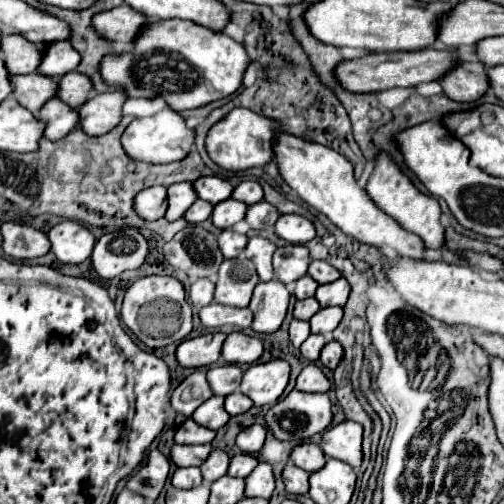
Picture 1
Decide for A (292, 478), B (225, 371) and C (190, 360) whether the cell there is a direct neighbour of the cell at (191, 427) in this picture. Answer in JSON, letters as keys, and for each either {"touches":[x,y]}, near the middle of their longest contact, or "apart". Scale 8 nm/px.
{"A":"apart","B":"apart","C":"apart"}

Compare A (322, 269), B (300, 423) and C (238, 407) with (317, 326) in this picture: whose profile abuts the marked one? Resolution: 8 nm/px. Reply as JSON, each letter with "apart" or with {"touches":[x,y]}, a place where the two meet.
{"A":"apart","B":"apart","C":"apart"}

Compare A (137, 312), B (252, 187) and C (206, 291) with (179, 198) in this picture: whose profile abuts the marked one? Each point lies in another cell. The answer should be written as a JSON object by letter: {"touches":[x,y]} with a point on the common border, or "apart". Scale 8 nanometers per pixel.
{"A":"apart","B":"apart","C":"apart"}

